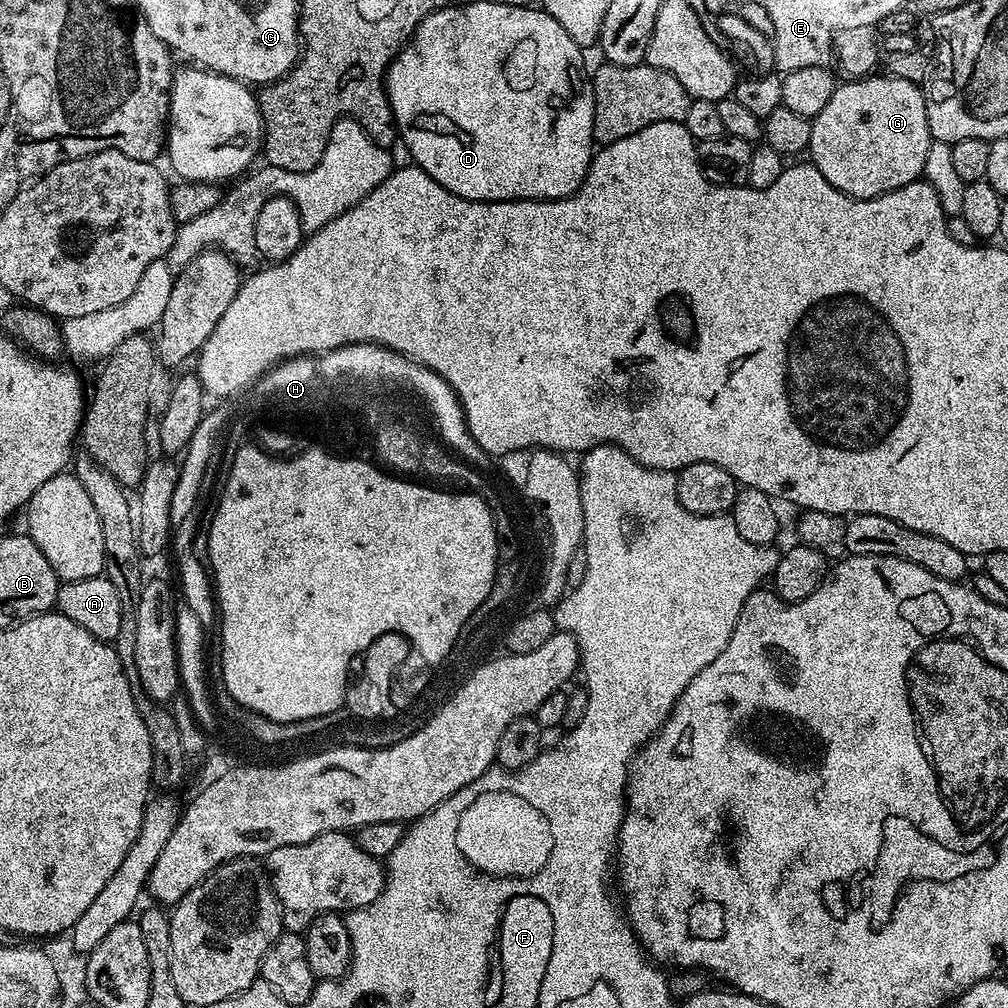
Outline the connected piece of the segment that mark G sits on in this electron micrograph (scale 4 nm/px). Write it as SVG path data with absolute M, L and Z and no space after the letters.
M869 75L867 78L852 78L834 90L830 102L822 106L817 116L811 117L812 129L808 152L817 172L839 192L845 192L859 200L869 200L899 188L905 188L925 175L928 151L934 147L930 126L926 118L926 102L919 83L912 83L900 76Z

